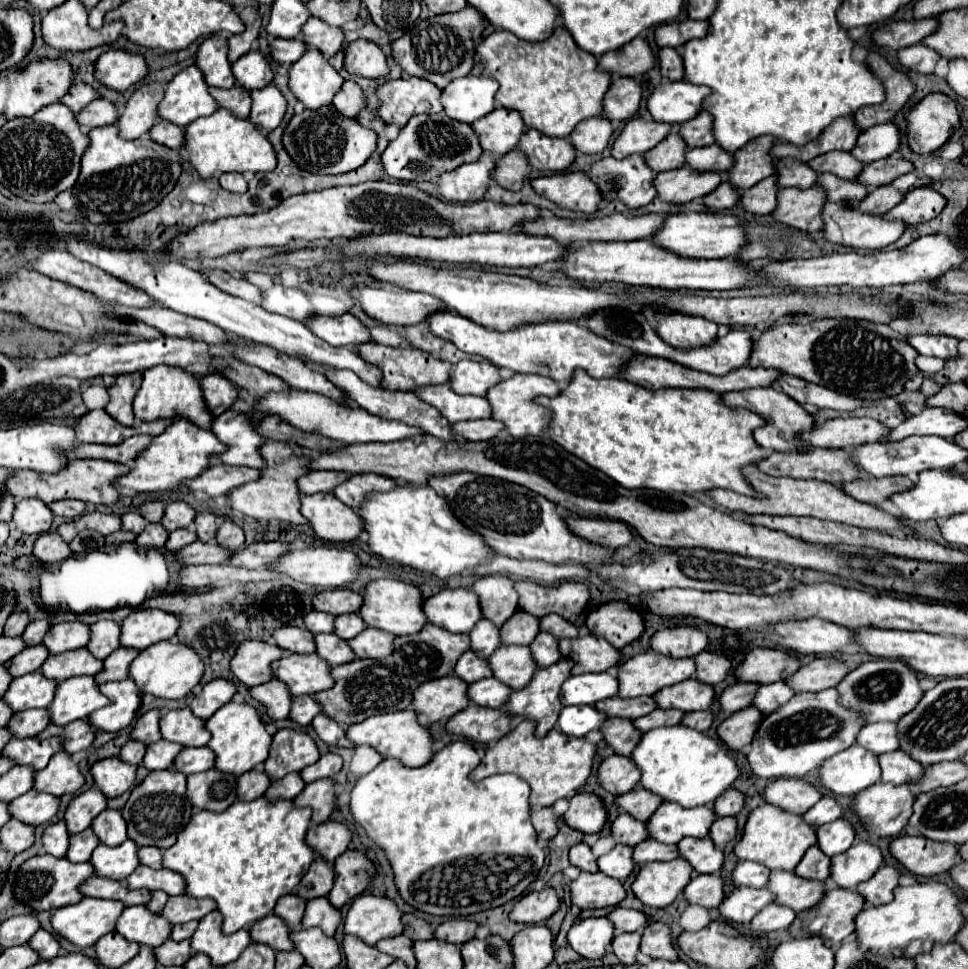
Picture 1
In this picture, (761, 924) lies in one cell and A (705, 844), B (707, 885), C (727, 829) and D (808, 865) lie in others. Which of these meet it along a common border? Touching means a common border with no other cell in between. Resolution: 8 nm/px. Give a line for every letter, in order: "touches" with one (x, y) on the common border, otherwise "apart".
A: apart
B: apart
C: apart
D: apart

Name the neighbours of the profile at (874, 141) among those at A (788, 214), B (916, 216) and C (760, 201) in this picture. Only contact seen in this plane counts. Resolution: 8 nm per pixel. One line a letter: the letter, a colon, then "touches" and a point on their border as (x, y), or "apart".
A: apart
B: apart
C: apart

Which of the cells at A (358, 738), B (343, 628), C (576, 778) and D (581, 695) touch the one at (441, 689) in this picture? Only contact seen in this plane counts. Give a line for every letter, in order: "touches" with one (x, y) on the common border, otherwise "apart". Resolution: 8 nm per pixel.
A: touches (417, 719)
B: apart
C: apart
D: apart

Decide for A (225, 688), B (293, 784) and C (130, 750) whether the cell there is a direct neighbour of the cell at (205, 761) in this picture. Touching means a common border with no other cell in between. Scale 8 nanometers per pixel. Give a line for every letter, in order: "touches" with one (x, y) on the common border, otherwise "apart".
A: apart
B: apart
C: apart

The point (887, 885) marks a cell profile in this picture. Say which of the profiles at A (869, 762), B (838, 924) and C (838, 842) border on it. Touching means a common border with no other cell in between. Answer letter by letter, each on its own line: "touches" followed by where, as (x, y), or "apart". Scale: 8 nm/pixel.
A: apart
B: touches (860, 896)
C: apart

